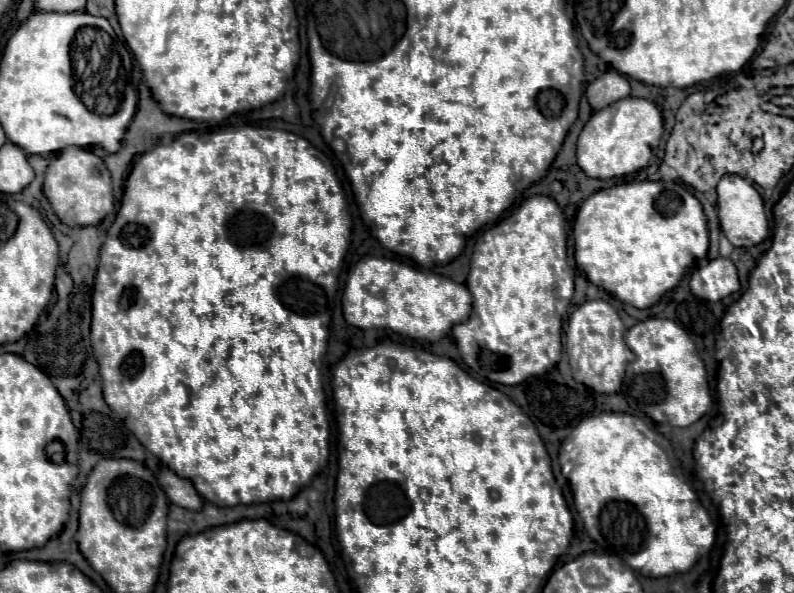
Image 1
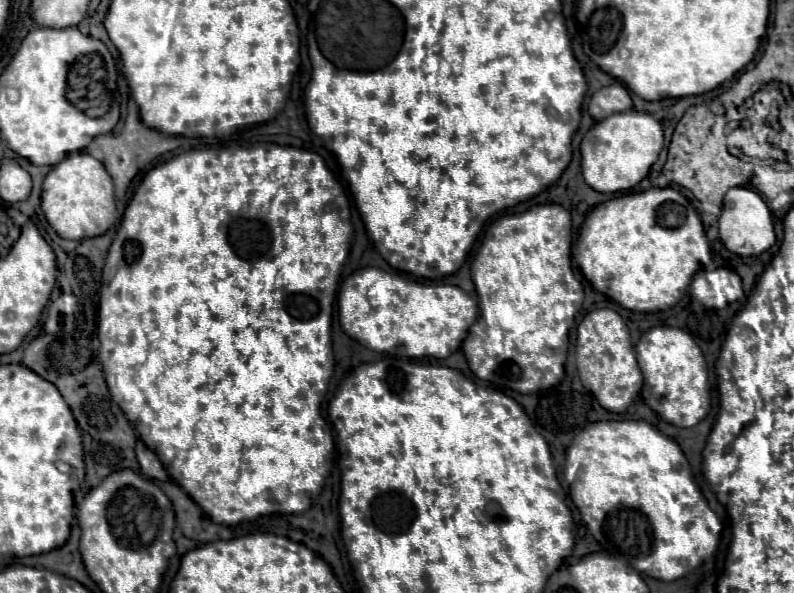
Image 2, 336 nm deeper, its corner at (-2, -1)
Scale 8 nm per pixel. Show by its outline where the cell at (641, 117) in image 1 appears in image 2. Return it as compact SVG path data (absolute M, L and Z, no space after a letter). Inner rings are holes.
M627 110L595 122L581 142L581 172L597 192L621 192L639 184L663 148L663 126L647 112Z

